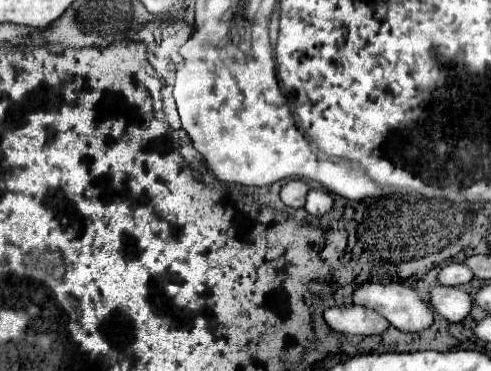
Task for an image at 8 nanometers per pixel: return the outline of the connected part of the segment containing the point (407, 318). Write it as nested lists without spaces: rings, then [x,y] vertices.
[[[367,283],[355,291],[353,303],[377,309],[393,327],[405,333],[419,333],[433,325],[433,309],[421,301],[417,291],[401,283]]]

